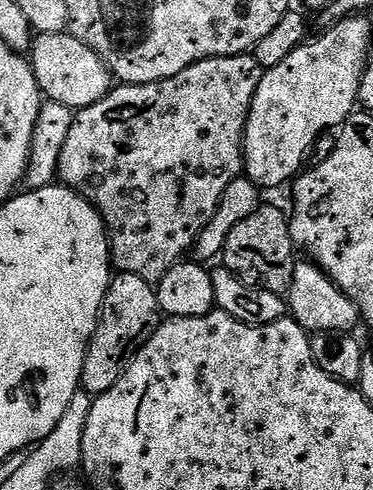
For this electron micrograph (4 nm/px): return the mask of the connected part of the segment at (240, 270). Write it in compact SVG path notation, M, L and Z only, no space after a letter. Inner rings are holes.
M262 206L254 210L250 218L243 219L238 222L238 226L234 226L234 230L230 230L230 238L226 238L222 253L223 267L242 282L246 282L246 286L258 286L262 290L270 290L274 294L284 296L297 263L292 257L294 245L288 222L289 217L285 209L283 212L280 208Z

